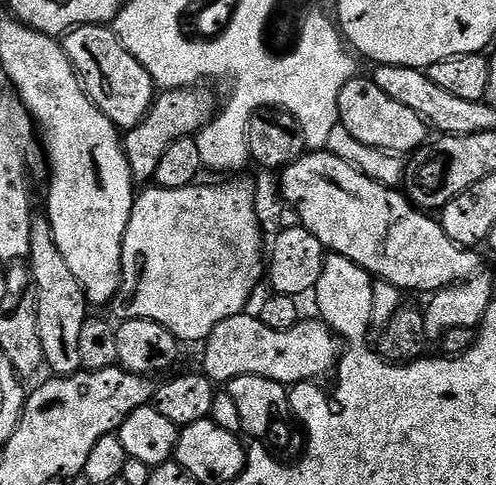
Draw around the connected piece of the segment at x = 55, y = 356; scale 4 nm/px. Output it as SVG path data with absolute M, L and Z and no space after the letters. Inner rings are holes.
M35 214L32 221L32 241L28 260L30 275L34 278L34 290L38 305L38 336L44 345L45 366L51 367L58 377L75 375L82 370L80 365L80 329L88 318L86 294L68 269L60 249L56 249L56 237L45 214Z

